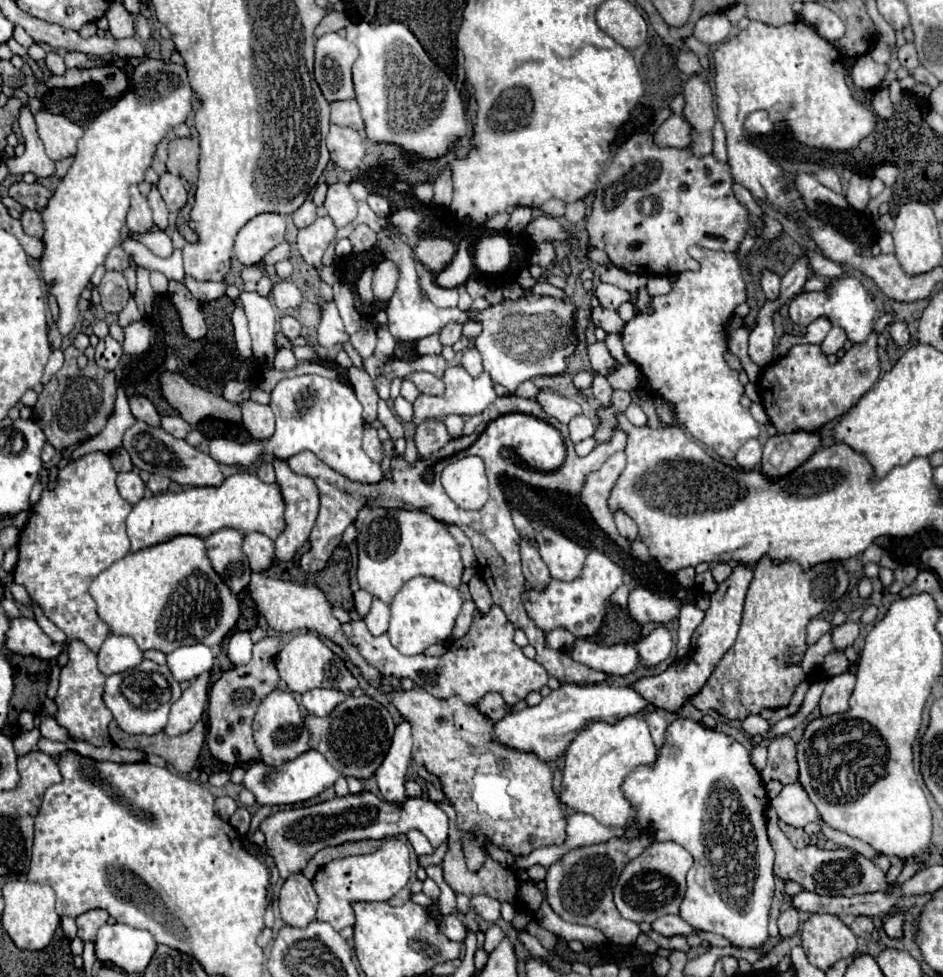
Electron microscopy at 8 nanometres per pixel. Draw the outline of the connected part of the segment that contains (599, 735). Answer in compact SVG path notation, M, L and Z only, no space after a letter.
M640 715L626 717L616 725L592 723L568 747L566 767L562 771L560 801L574 813L588 813L608 827L626 827L636 819L636 809L624 797L622 783L628 773L640 765L652 765L658 751L652 743L646 721Z

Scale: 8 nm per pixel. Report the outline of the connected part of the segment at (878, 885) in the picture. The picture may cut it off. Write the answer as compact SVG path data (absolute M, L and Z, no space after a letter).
M768 805L768 837L772 843L772 849L776 853L774 861L774 875L778 875L784 881L796 881L800 883L806 891L814 891L818 895L856 895L856 893L876 893L888 889L886 873L880 871L870 859L862 855L852 855L850 849L836 849L836 851L826 851L818 849L814 845L808 845L804 849L794 849L794 845L786 839L786 835L778 827L778 817L776 811Z

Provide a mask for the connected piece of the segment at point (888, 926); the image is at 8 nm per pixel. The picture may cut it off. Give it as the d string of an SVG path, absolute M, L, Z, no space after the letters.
M896 911L896 919L886 919L882 929L888 937L892 939L902 939L904 935L904 921L906 921L906 915L902 911Z

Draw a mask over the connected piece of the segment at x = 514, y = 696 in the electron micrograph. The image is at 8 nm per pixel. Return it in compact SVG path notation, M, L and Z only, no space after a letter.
M492 605L492 609L484 615L480 611L474 611L470 631L462 639L452 641L442 657L428 657L424 653L412 657L400 655L392 647L386 633L380 637L372 637L364 621L342 625L342 629L346 637L354 645L358 645L362 657L370 665L374 665L384 677L408 677L418 687L440 699L458 695L466 705L478 705L486 693L500 693L506 705L516 705L520 699L526 699L528 693L540 691L548 683L546 669L540 663L524 657L522 649L512 641L514 625L508 621L498 605Z

